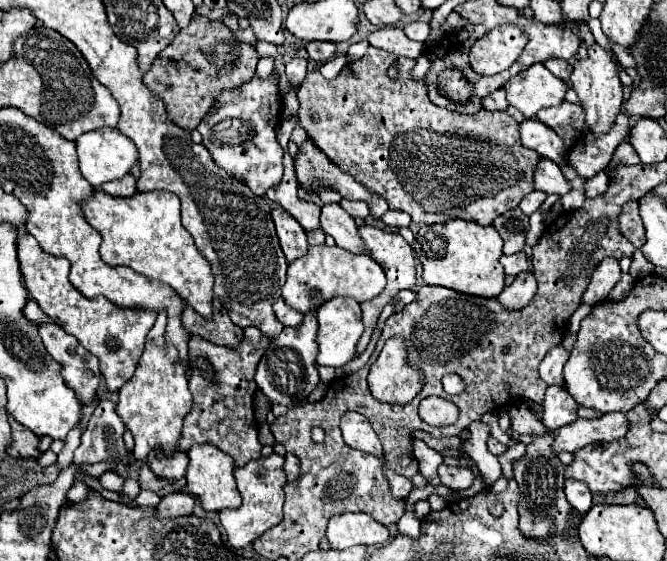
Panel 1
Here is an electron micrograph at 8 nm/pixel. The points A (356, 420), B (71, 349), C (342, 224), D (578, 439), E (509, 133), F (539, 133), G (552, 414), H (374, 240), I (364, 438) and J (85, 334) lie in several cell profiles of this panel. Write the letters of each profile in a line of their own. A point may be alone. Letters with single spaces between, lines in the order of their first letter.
A I
B
C
D
E
F
G
H
J

